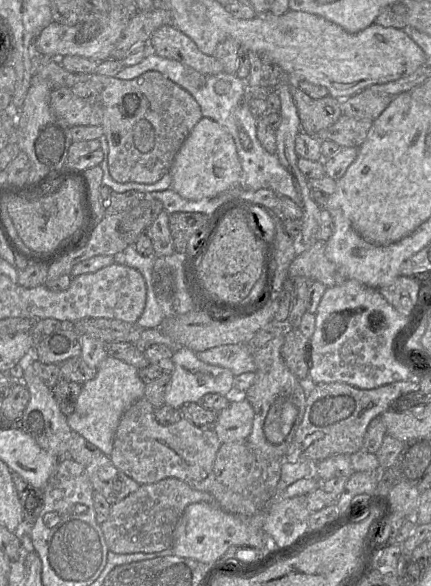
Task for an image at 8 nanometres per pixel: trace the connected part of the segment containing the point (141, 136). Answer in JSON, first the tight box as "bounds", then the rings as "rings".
{"bounds":[34,53,203,184],"rings":[[[34,53],[34,74],[49,81],[53,89],[71,88],[80,82],[96,85],[101,94],[103,107],[103,134],[108,144],[108,169],[111,177],[118,183],[135,182],[153,184],[166,173],[170,173],[173,160],[181,145],[194,126],[203,117],[194,97],[185,89],[166,78],[158,71],[147,71],[132,80],[121,80],[113,76],[102,76],[95,73],[70,73],[62,68],[57,58],[44,58]]]}

